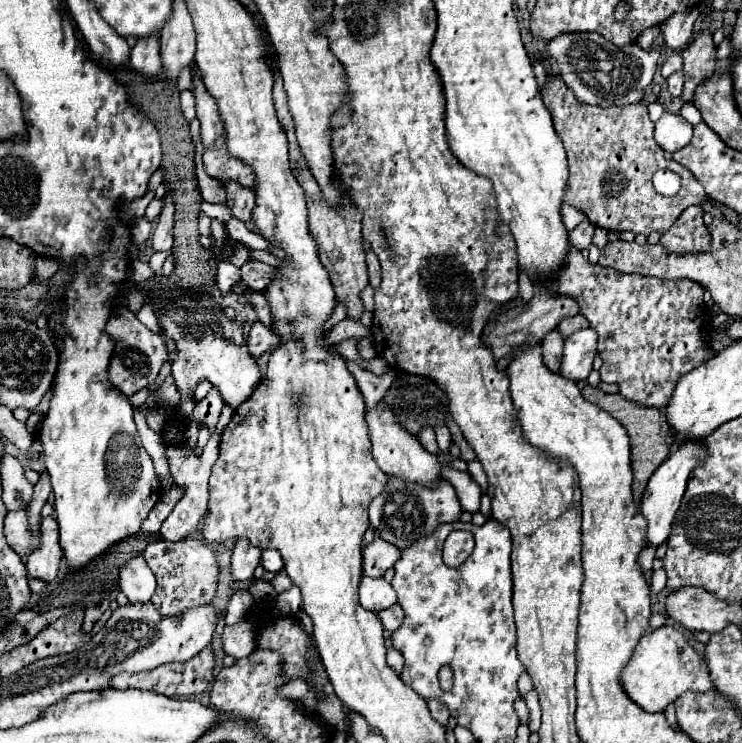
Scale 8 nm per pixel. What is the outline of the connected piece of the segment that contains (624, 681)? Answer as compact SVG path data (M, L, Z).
M669 625L655 631L647 631L641 637L637 647L633 649L631 659L623 667L619 681L627 697L647 713L663 711L685 691L709 691L715 687L709 677L705 659L695 651L683 631Z

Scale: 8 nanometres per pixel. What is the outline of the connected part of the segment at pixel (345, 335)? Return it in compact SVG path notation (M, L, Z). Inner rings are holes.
M346 318L331 329L325 343L335 345L349 338L358 340L369 335L371 335L369 327L365 327L359 321Z

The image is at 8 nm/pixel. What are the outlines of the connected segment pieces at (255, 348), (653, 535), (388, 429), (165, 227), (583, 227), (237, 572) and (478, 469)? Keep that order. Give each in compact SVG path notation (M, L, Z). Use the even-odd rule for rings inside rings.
M255 323L249 331L249 339L247 339L247 349L249 353L255 357L255 361L265 353L275 349L281 343L281 337L277 337L275 331L267 329L263 323Z
M685 441L681 447L677 447L675 453L669 455L669 459L651 475L647 489L641 499L641 513L647 519L647 537L645 537L645 547L659 547L667 541L671 533L671 525L675 519L675 513L679 509L681 497L687 487L689 473L697 463L701 463L701 457L705 457L705 447L701 441Z
M379 401L373 409L365 411L365 423L369 425L369 439L373 443L373 457L385 473L403 477L407 481L423 483L423 485L431 485L437 477L441 477L437 457L433 453L425 451L415 435L407 433L407 429L397 421L397 417L393 415L393 409L385 401Z
M165 199L163 213L159 215L155 233L151 237L151 245L155 251L169 251L173 247L173 215L175 215L173 199Z
M583 219L583 221L573 229L573 231L569 231L571 243L573 243L573 245L577 245L577 249L579 249L579 251L587 249L587 247L591 245L591 239L593 239L593 229L595 229L595 225L593 225L591 221Z
M237 539L231 555L231 577L235 581L251 579L255 567L259 565L259 559L261 559L261 549L253 547L245 539Z
M475 461L475 463L469 463L469 473L471 473L471 477L479 483L481 491L483 491L483 493L487 493L487 477L485 477L483 467L481 467L477 461Z

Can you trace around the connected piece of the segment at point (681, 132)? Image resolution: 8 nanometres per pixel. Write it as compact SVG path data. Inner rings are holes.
M663 113L655 123L655 141L663 151L679 151L693 137L693 127L675 113Z

